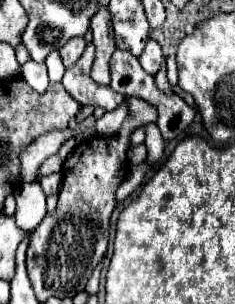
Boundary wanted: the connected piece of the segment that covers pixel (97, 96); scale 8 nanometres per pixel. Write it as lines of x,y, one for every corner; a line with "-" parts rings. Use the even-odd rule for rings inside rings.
88,43
80,61
74,67
66,69
62,85
80,105
102,107
107,112
114,111
124,101
124,97
106,85
96,85
96,81
90,77
94,55
94,43

